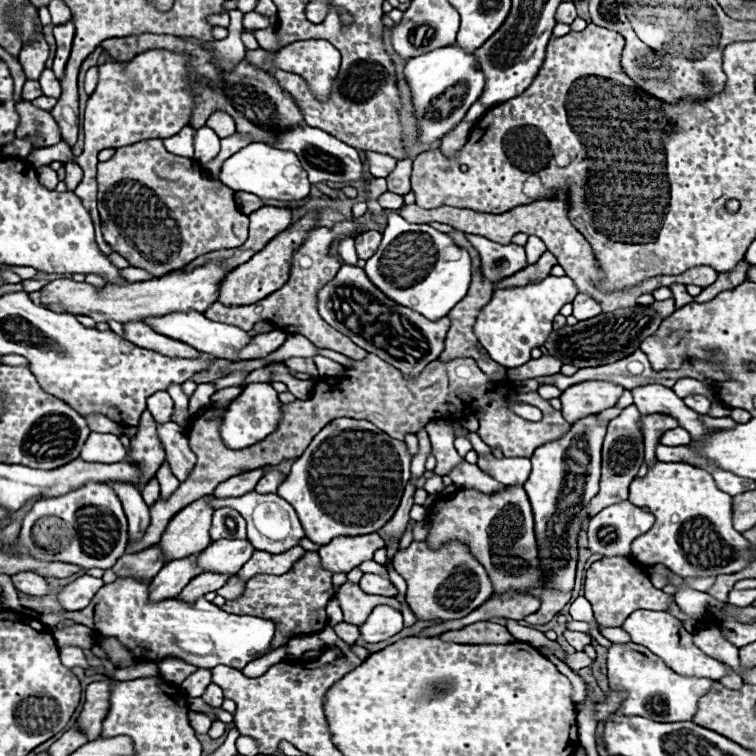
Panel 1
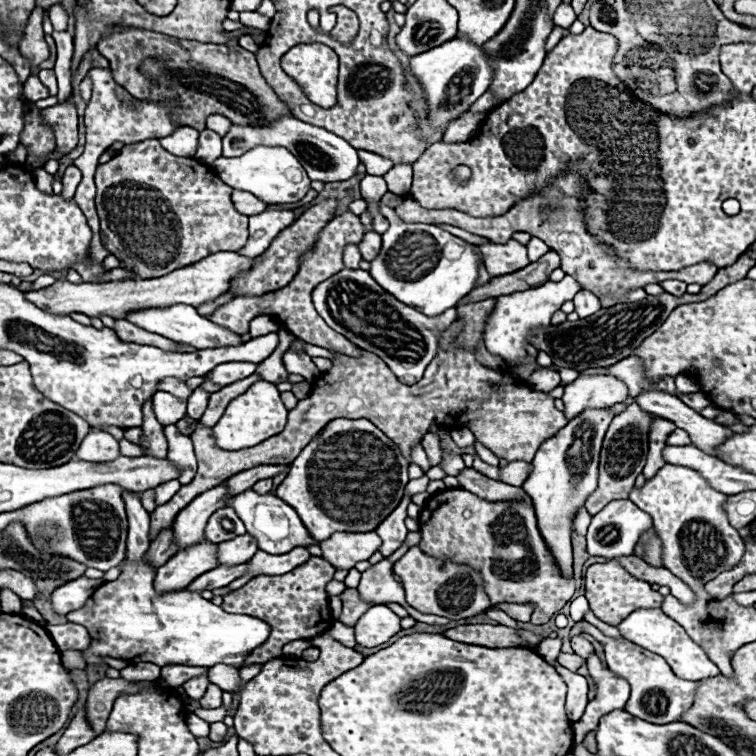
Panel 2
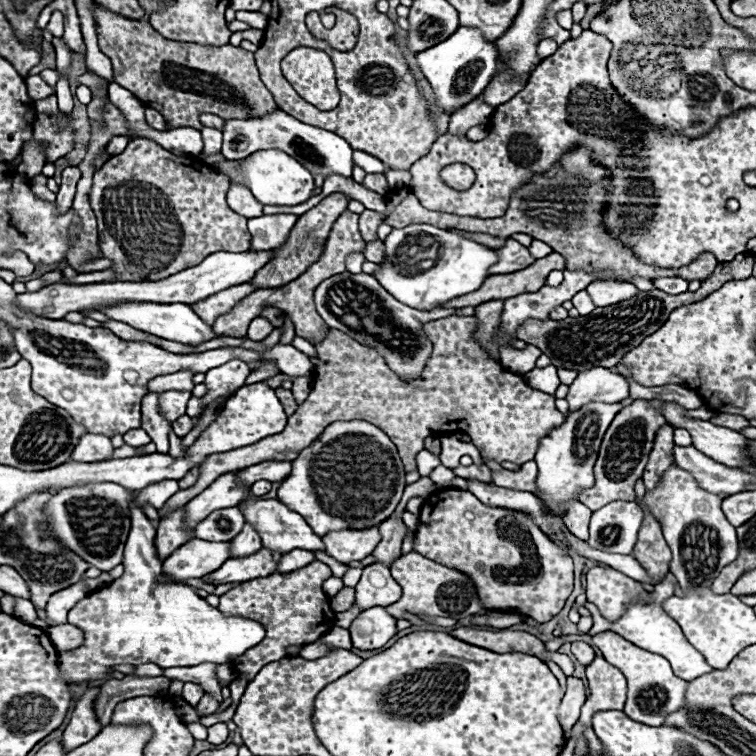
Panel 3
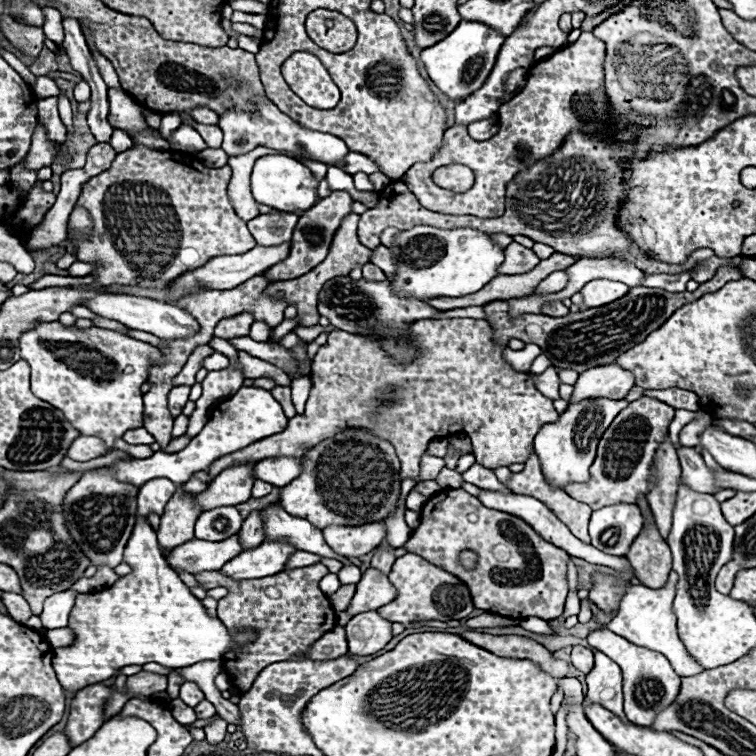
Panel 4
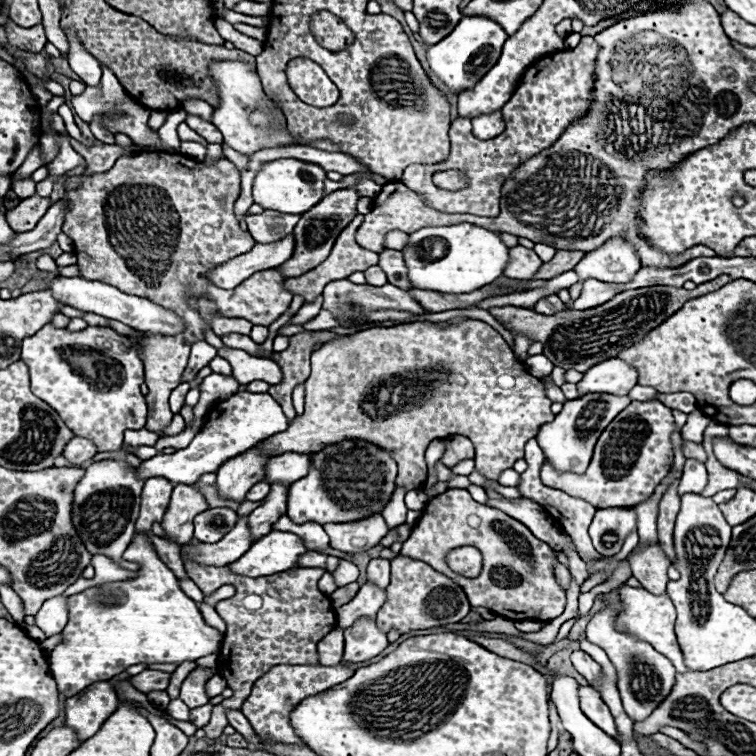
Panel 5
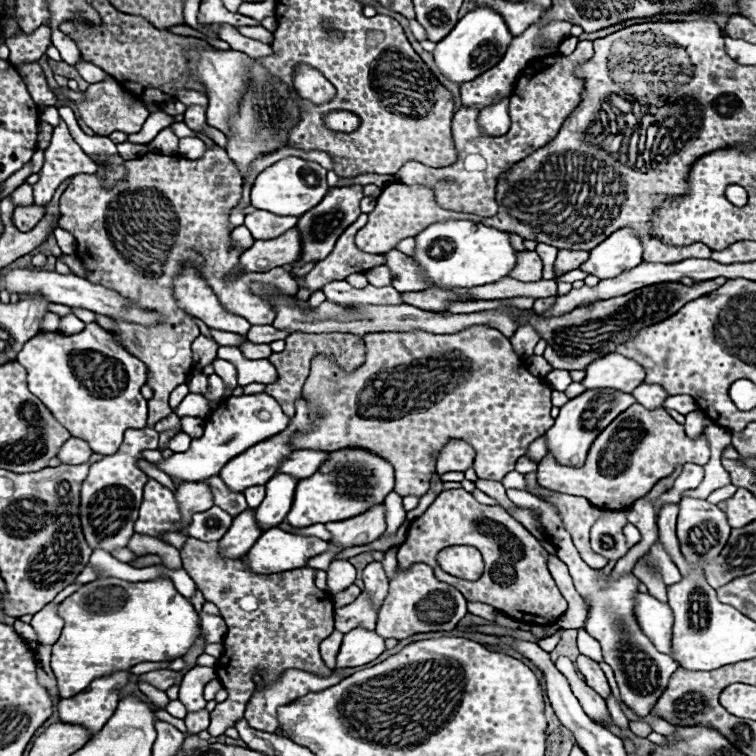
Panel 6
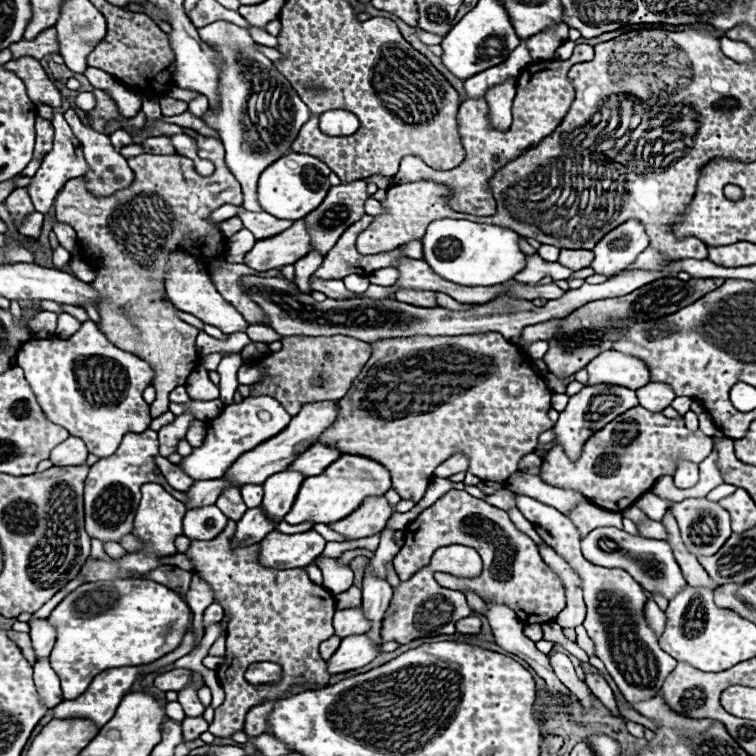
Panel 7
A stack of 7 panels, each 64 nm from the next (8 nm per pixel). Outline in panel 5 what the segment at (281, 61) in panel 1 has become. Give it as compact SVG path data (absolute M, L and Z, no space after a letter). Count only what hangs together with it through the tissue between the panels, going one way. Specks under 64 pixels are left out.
M294 58L286 68L286 76L296 96L306 104L324 108L332 106L340 96L334 82L312 60Z

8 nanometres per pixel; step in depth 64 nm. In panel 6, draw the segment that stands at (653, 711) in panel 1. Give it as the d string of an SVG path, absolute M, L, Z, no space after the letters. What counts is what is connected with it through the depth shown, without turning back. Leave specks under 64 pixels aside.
M506 490L506 494L518 508L526 508L540 520L542 528L546 530L546 536L550 538L548 542L556 550L556 556L570 568L576 590L590 602L586 632L600 642L604 662L610 664L610 668L614 670L622 700L638 716L646 716L650 712L650 706L656 704L658 698L662 696L662 692L666 690L668 680L670 680L672 672L678 668L678 664L668 654L662 654L656 650L656 646L650 642L650 638L646 638L646 634L642 634L642 628L638 626L638 622L634 618L634 598L638 594L640 580L634 574L624 574L618 580L612 578L612 572L608 576L600 576L600 570L590 568L580 558L580 552L576 550L570 532L562 526L562 518L560 518L558 510L554 510L554 506L550 506L548 502L536 498L528 492L522 492L522 490Z

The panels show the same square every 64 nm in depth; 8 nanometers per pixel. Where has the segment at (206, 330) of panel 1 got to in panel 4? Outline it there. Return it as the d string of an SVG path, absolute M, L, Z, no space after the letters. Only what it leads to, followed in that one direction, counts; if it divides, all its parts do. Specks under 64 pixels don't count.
M102 290L102 292L94 294L94 298L86 298L86 302L82 302L82 306L86 306L88 310L92 310L98 316L122 322L134 330L150 332L158 338L186 338L186 336L194 336L198 332L198 322L188 312L184 312L178 306L170 306L170 304L150 300L150 298L138 298L138 296L128 296L128 294L112 294L108 290Z

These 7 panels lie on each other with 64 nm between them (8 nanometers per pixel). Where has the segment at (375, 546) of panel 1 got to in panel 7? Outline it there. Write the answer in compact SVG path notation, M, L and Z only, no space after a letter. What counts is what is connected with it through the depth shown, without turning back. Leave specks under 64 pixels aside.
M374 496L366 498L364 504L358 506L358 510L354 510L354 514L338 522L332 522L330 528L350 540L358 540L384 530L386 520L390 516L392 516L392 506L388 504L386 496Z

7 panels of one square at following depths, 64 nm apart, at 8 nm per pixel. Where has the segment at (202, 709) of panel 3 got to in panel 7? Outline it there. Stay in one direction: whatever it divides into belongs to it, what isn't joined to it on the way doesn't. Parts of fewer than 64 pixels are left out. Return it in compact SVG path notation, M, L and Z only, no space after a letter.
M202 716L198 718L184 718L182 722L182 738L184 742L192 742L192 740L198 740L202 732L208 730L208 724Z

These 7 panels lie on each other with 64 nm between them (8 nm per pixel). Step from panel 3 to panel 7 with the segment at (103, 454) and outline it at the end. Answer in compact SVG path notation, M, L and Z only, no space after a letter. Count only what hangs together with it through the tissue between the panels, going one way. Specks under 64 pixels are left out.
M70 436L50 452L50 462L52 466L74 466L84 464L86 456L88 456L86 444L80 438Z

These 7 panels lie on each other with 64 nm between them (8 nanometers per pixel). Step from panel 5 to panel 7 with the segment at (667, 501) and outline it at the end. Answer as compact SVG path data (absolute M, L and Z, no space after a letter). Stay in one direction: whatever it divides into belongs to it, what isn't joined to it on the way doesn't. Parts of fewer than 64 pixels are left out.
M670 512L664 514L662 524L664 524L666 530L668 530L668 542L670 542L672 550L674 550L674 556L676 556L680 568L682 568L682 574L684 574L686 582L688 582L690 586L694 586L694 588L718 590L720 584L714 584L714 580L708 578L706 570L702 570L702 566L700 566L700 562L696 560L696 556L690 554L688 548L684 546L682 538L680 538L680 532L678 532L678 526L676 526L676 520L674 520L674 516L672 516Z

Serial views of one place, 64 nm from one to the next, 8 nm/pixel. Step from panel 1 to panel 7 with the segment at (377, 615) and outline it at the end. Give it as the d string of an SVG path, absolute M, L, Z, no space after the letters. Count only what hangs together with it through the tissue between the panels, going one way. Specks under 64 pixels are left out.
M366 634L348 636L340 642L340 648L330 656L330 660L326 660L326 668L330 676L336 676L350 670L358 670L372 662L376 656L378 648Z

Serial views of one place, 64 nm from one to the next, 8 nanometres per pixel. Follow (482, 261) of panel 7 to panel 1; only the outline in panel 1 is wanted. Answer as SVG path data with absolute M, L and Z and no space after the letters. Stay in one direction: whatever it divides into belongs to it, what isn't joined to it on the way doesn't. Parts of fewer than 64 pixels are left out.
M388 212L388 226L376 254L366 260L368 278L394 302L412 308L428 320L446 316L468 292L472 280L470 254L448 234L428 224L410 224L396 212Z

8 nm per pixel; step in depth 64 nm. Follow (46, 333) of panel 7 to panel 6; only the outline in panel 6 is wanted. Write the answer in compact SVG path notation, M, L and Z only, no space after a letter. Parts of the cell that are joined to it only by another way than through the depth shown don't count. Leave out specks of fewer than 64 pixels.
M46 312L44 318L42 318L42 322L40 322L40 330L42 332L56 332L58 330L58 320L60 320L58 314Z

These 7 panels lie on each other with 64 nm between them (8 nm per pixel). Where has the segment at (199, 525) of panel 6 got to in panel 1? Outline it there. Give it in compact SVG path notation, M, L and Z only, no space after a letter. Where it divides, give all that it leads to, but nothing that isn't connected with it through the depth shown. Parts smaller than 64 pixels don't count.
M218 508L214 510L212 516L212 526L210 526L210 538L216 540L234 540L234 538L246 538L246 522L244 518L232 510L232 508Z

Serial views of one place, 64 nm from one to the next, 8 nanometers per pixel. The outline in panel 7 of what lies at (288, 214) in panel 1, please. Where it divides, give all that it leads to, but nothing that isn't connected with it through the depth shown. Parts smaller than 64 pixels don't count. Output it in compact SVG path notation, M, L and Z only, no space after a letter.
M242 210L236 216L242 220L244 228L250 230L256 236L256 240L270 238L270 236L280 234L282 230L286 230L286 228L292 226L290 220L280 220L280 218L274 218L274 216L266 214L266 212L248 212L248 210Z

